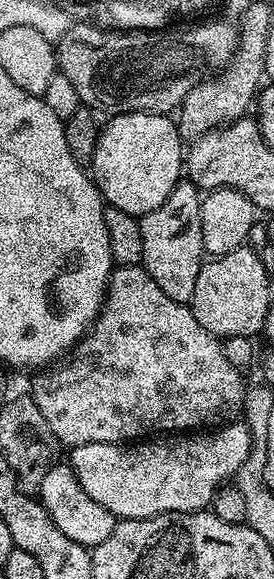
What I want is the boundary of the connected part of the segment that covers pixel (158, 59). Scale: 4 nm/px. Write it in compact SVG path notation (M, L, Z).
M208 21L205 25L192 25L189 29L165 28L163 31L130 29L117 31L90 25L73 24L55 46L59 76L72 84L72 89L81 97L83 104L104 115L117 113L162 113L179 110L188 92L198 84L225 69L236 54L238 29L228 21Z

